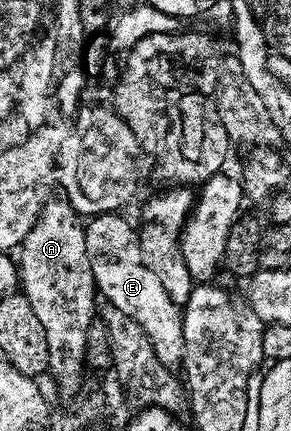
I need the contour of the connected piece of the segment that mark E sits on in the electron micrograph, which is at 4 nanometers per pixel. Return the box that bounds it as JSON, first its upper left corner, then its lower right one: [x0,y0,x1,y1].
[85,212,183,368]

